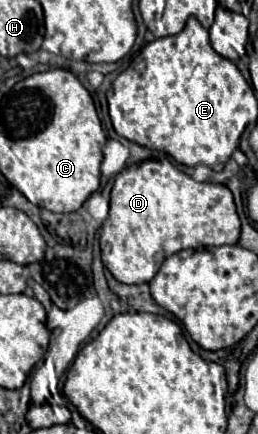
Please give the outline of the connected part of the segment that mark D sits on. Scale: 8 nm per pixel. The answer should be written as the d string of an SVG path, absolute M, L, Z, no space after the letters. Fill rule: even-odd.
M167 158L145 160L119 172L111 190L109 216L101 226L101 254L107 270L123 284L149 282L161 268L163 260L185 248L211 248L223 244L237 244L241 222L233 204L233 194L223 184L197 182L185 172L177 170Z

